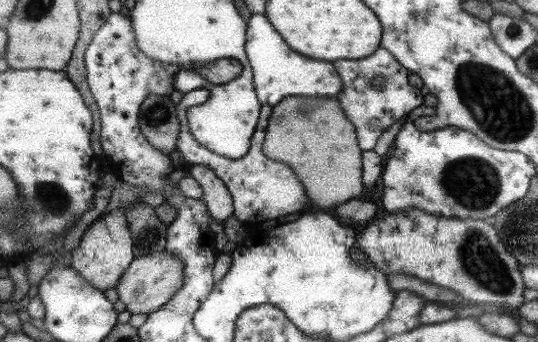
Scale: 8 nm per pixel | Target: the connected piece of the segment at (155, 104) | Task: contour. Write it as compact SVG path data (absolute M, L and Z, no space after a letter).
M149 95L141 104L138 123L146 141L154 149L170 157L178 146L178 136L181 134L178 108L170 96Z

